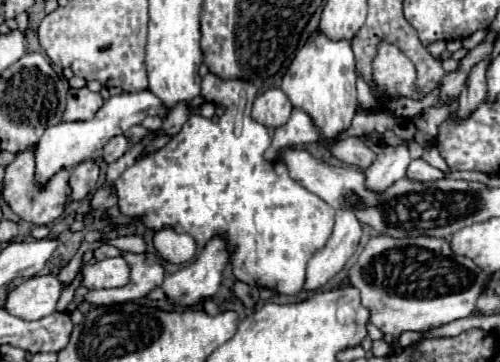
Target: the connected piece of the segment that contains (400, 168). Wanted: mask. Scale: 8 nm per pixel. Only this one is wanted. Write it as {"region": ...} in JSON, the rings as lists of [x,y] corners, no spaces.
{"region":[[[385,146],[381,154],[377,154],[375,162],[363,170],[365,174],[365,188],[369,192],[385,192],[391,188],[399,178],[405,176],[409,166],[409,150],[405,146]]]}

